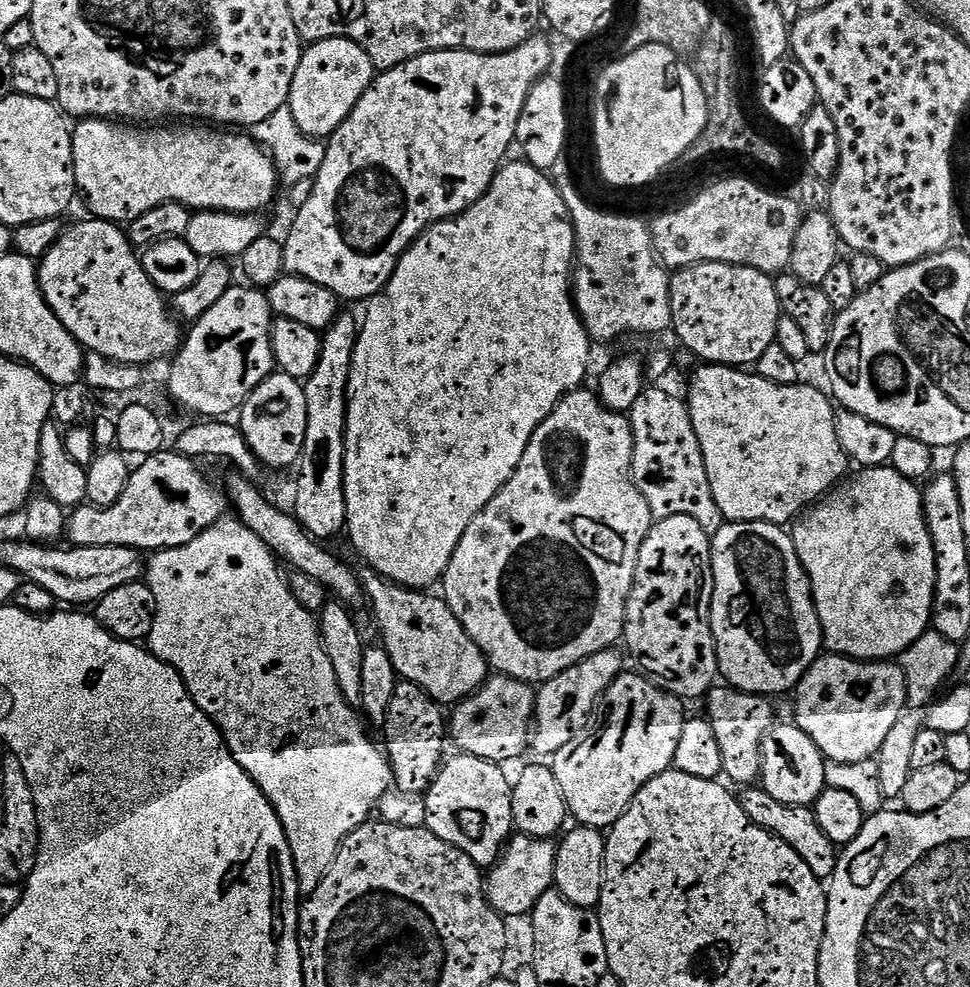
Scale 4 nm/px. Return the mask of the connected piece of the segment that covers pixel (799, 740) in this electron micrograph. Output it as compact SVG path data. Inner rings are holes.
M784 722L780 725L764 741L762 787L770 794L770 798L783 804L799 808L815 805L826 790L825 758L816 743L794 722Z

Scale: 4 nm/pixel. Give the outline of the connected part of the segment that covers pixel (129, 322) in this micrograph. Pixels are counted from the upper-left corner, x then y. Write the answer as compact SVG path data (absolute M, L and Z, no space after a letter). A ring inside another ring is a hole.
M87 218L65 231L60 239L44 253L38 268L39 287L44 300L52 308L66 330L89 353L104 356L122 365L147 366L151 360L171 357L181 347L182 332L168 317L169 305L146 274L141 257L131 239L119 232L115 223L99 218Z

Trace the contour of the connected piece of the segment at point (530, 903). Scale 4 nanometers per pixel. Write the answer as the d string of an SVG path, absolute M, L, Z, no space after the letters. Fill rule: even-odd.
M515 835L507 844L502 859L487 875L485 895L502 916L527 914L534 909L542 894L553 887L557 847L547 840ZM491 873L491 874L490 874Z

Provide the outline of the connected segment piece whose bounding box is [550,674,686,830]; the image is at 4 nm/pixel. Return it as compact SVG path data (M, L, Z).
M617 675L608 686L608 717L604 720L604 729L597 736L588 736L577 744L562 746L550 760L554 778L558 778L558 786L562 786L562 798L568 807L569 817L573 821L576 819L577 825L586 828L611 829L612 825L618 822L618 818L626 814L632 799L642 790L642 786L646 786L646 782L650 782L655 776L661 776L673 767L678 750L678 738L682 738L686 713L680 709L681 701L643 675L626 675Z

